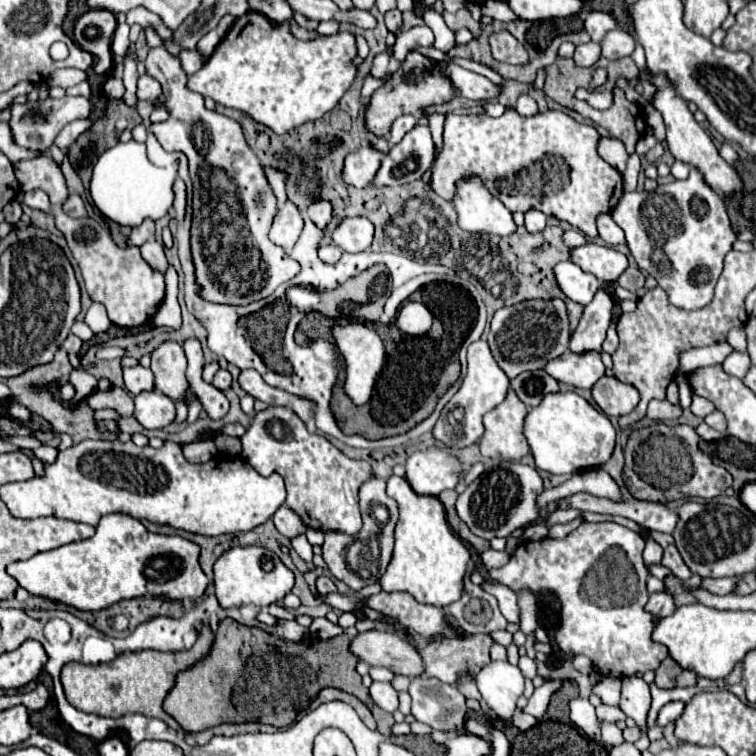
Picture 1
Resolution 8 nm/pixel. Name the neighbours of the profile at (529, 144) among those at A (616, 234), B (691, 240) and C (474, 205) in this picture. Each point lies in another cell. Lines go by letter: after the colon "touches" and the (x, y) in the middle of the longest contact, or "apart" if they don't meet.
A: touches (596, 218)
B: touches (617, 203)
C: touches (485, 188)

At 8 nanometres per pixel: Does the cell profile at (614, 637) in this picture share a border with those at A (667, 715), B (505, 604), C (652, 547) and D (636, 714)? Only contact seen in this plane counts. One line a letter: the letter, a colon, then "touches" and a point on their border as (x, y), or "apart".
A: apart
B: touches (505, 586)
C: touches (642, 551)
D: touches (631, 675)

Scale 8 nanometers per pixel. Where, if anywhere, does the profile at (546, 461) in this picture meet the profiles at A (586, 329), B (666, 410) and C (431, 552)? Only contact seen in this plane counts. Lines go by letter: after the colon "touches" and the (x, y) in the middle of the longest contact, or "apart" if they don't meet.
A: apart
B: apart
C: apart

